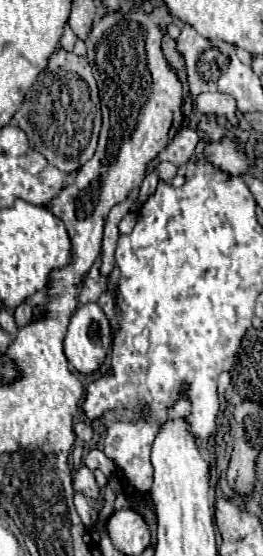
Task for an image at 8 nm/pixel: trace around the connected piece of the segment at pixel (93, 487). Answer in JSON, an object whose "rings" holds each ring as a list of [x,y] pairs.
{"rings":[[[84,465],[76,471],[74,491],[82,491],[90,499],[100,499],[100,487],[98,487],[98,483],[94,479],[94,473],[90,469],[86,469]]]}

